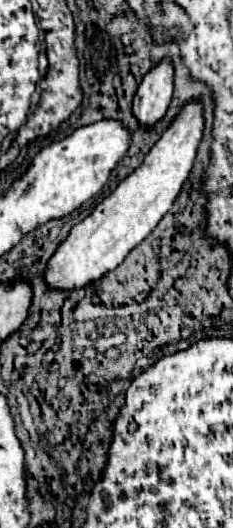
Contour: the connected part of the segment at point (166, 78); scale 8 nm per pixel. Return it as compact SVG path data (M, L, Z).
M165 58L145 74L133 100L133 114L141 124L153 126L159 118L165 116L171 96L173 96L173 64L171 60Z

